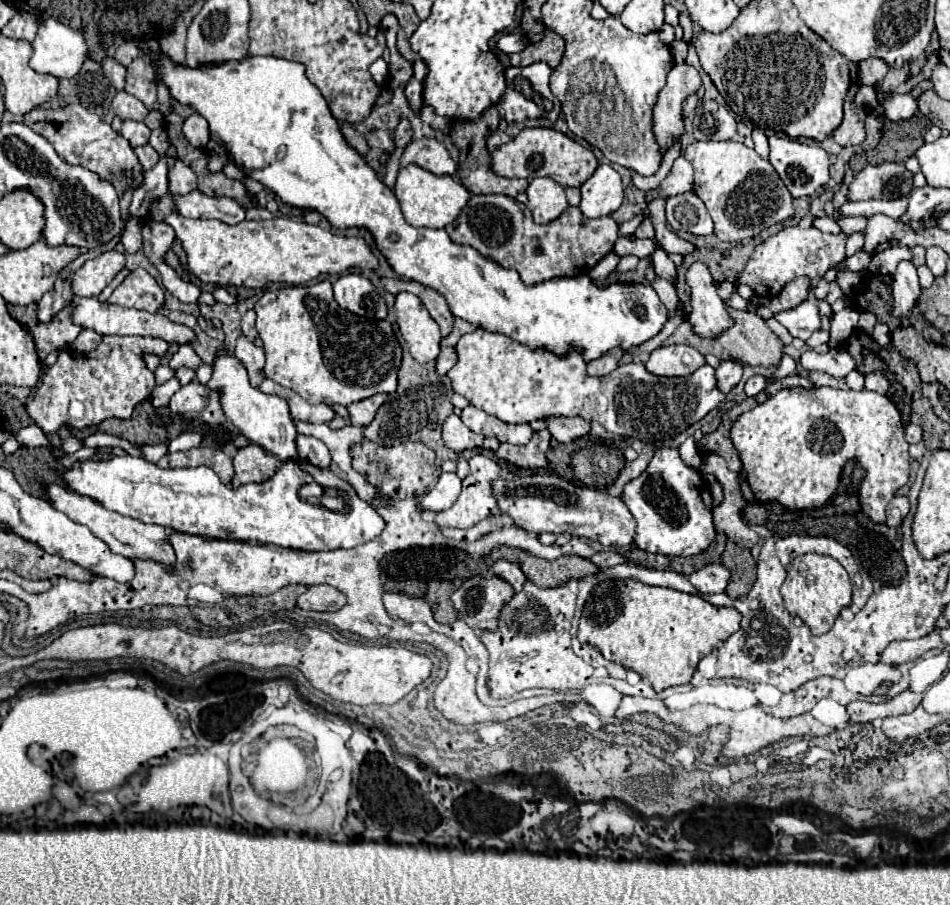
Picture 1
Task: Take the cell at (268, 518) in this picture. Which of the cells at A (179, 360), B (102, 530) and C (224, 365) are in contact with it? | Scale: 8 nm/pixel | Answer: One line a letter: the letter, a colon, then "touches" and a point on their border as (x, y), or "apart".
A: apart
B: touches (113, 510)
C: touches (289, 459)

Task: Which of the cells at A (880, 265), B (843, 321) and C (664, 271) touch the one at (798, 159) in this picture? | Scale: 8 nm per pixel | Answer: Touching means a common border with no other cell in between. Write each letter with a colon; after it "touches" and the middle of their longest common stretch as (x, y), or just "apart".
A: apart
B: apart
C: apart

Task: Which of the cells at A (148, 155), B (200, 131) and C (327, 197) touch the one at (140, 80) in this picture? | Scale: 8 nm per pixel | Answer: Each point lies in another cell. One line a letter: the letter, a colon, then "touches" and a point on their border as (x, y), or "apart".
A: apart
B: apart
C: touches (156, 71)

